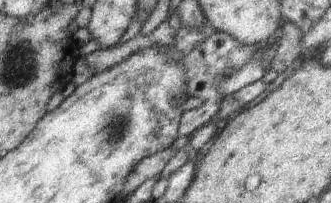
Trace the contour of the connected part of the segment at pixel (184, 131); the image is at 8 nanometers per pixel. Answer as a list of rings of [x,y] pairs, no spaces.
[[[214,31],[200,46],[196,46],[188,56],[185,56],[180,62],[186,68],[186,92],[189,97],[196,97],[202,100],[199,108],[190,109],[182,113],[178,132],[181,136],[191,136],[196,130],[202,128],[210,121],[217,119],[224,96],[220,96],[218,88],[222,84],[222,80],[232,74],[234,70],[242,68],[244,64],[248,64],[256,52],[262,52],[262,68],[266,71],[270,69],[270,64],[278,52],[279,38],[270,36],[266,42],[258,42],[258,44],[240,44],[238,40],[232,38],[228,32]]]

